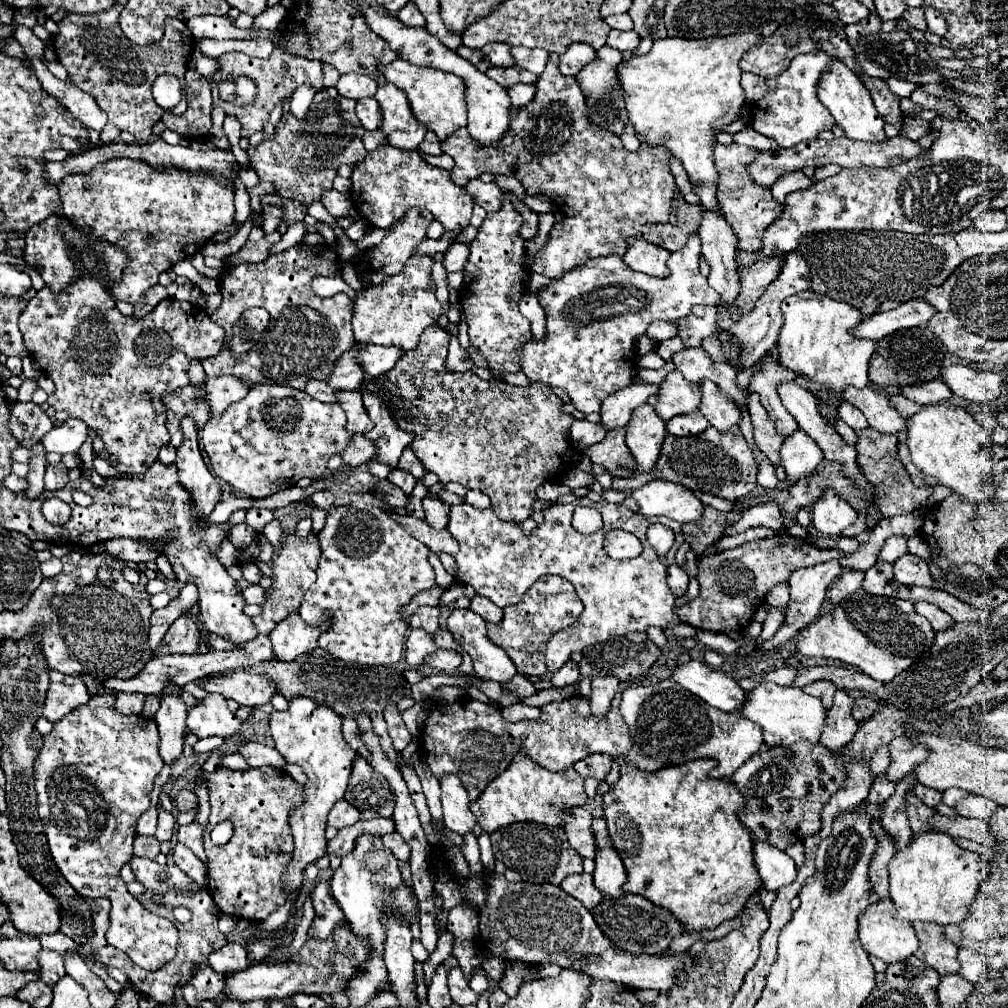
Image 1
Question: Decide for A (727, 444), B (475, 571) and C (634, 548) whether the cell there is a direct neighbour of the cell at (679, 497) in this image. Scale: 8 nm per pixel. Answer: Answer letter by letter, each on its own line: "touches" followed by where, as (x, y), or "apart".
A: touches (665, 480)
B: touches (660, 515)
C: apart

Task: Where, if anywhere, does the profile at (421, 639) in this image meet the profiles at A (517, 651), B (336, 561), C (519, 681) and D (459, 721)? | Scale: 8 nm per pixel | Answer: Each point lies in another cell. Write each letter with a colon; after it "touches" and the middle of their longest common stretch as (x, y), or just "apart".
A: apart
B: touches (404, 642)
C: apart
D: apart

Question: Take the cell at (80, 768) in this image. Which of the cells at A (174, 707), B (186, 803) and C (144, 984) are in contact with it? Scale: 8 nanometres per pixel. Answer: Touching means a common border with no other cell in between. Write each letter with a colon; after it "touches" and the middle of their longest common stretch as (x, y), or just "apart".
A: touches (159, 741)
B: apart
C: touches (175, 928)

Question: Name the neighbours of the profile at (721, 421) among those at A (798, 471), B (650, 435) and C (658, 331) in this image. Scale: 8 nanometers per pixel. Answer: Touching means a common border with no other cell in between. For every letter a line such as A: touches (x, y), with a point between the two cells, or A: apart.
A: apart
B: apart
C: apart

